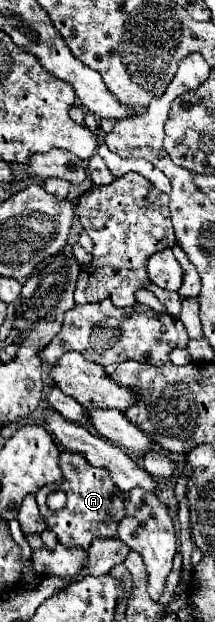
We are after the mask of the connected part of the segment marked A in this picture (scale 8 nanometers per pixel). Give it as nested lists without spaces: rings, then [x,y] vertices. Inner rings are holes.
[[[60,452],[60,468],[64,474],[64,480],[60,486],[48,486],[42,488],[36,494],[38,506],[42,516],[48,520],[50,530],[56,532],[58,542],[64,546],[80,546],[80,550],[88,550],[92,540],[96,538],[118,538],[116,530],[120,520],[124,518],[124,504],[128,500],[128,494],[122,492],[110,478],[108,470],[104,468],[92,468],[82,454],[74,452]],[[62,490],[66,494],[66,506],[62,510],[50,510],[46,504],[46,498],[50,492]]]

